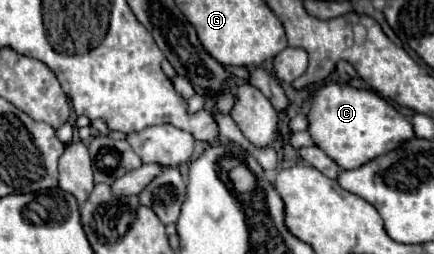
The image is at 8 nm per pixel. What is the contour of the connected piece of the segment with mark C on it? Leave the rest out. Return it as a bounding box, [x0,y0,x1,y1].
[308,83,416,169]

